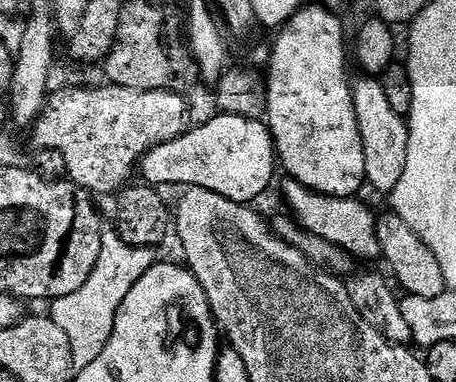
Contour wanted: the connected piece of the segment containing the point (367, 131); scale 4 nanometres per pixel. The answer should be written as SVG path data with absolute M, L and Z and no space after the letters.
M361 79L352 86L355 115L359 123L359 131L363 139L365 152L365 175L368 184L374 185L383 195L389 195L400 179L407 166L409 122L400 117L392 109L391 102L383 91L380 80Z

